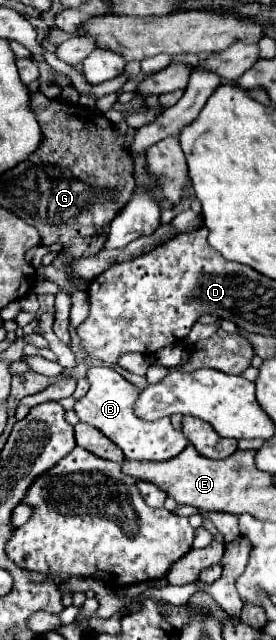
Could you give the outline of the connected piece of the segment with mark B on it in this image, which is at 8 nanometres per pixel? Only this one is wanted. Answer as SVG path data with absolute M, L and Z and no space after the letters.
M98 366L88 370L90 390L84 398L76 400L74 408L78 412L78 418L90 426L96 426L104 436L108 436L114 444L120 446L126 458L138 458L138 460L168 460L180 454L188 446L188 438L184 438L182 432L174 430L168 416L158 418L156 422L144 422L136 416L134 404L140 396L140 388L128 382L124 376L120 376L114 368Z

